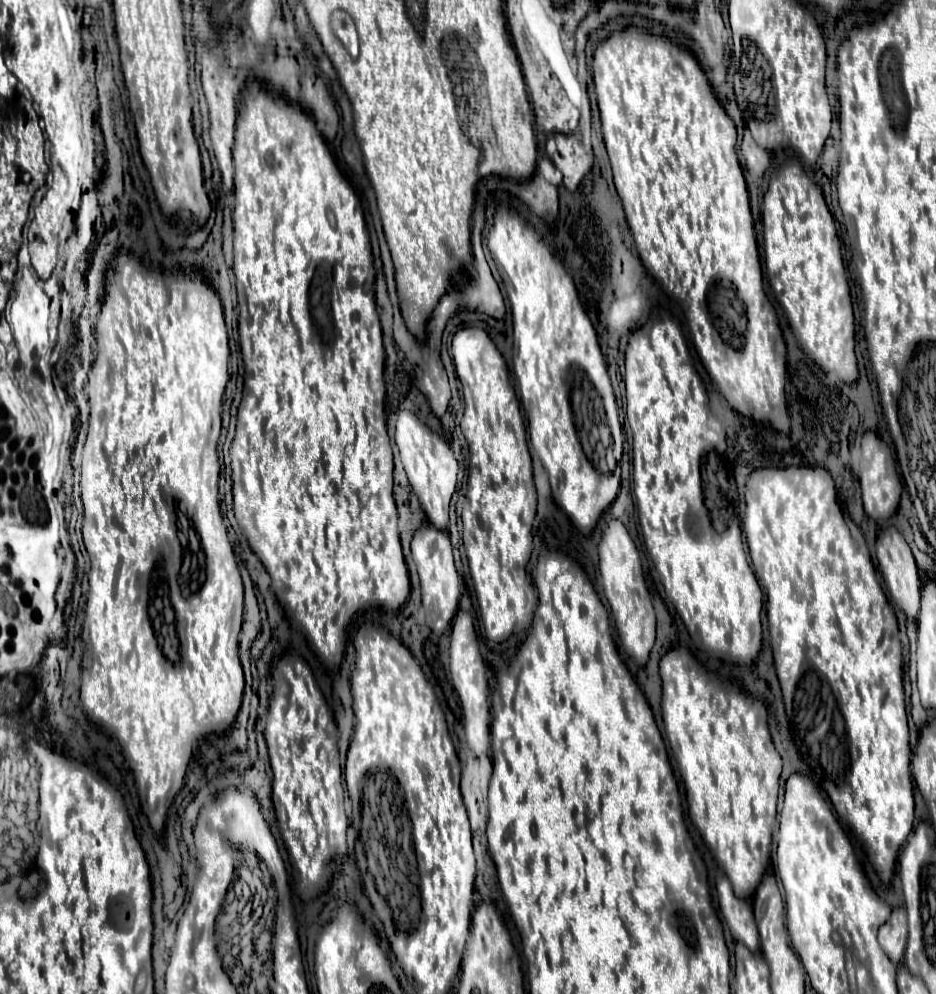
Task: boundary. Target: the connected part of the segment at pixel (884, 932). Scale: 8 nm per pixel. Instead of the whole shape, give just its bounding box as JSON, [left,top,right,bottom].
[877,906,907,964]

